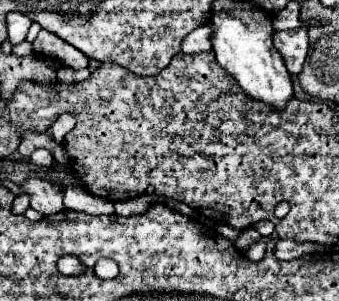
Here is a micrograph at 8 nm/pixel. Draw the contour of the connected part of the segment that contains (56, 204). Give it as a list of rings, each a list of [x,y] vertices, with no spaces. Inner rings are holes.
[[[29,179],[21,185],[21,189],[31,195],[31,207],[41,215],[57,215],[65,209],[63,191],[49,181]]]

